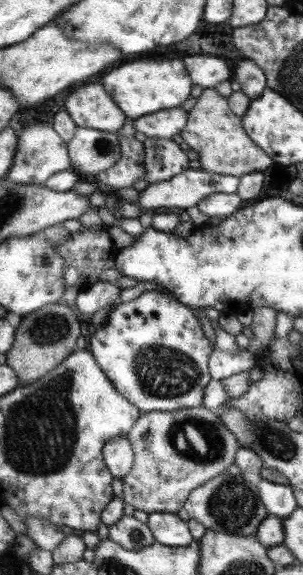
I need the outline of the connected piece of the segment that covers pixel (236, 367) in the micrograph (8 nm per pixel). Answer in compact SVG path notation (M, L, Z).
M214 349L212 357L209 358L209 371L212 373L213 381L221 380L229 375L251 370L256 364L253 353L246 349L238 349L237 353L225 353Z

